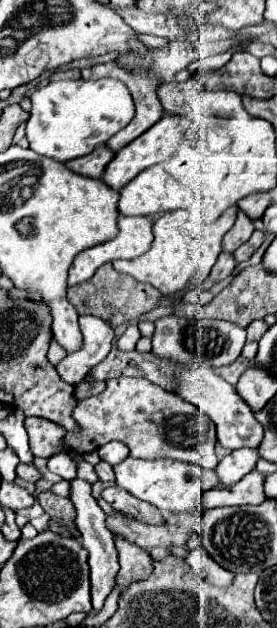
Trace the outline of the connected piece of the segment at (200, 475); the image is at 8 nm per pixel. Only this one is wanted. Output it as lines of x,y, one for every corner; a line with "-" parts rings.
126,458
122,464
114,466
116,484
128,490
132,496
156,506
158,510
166,510
172,514
178,512
194,512
200,508
202,494
218,486
218,476
214,470
202,470
196,464
178,462
178,460
136,460

